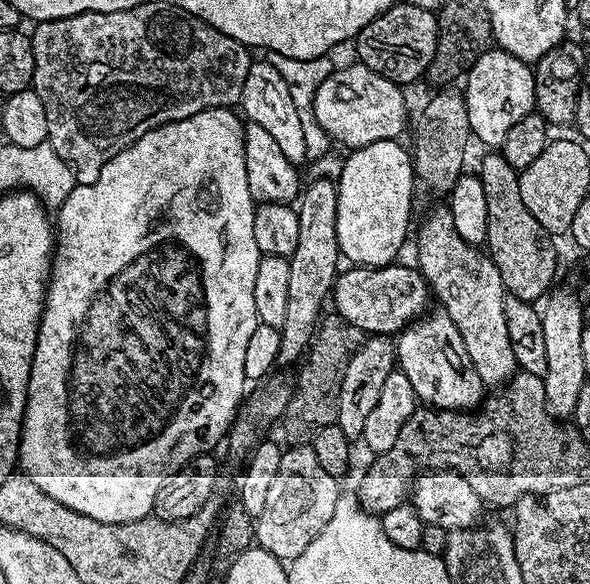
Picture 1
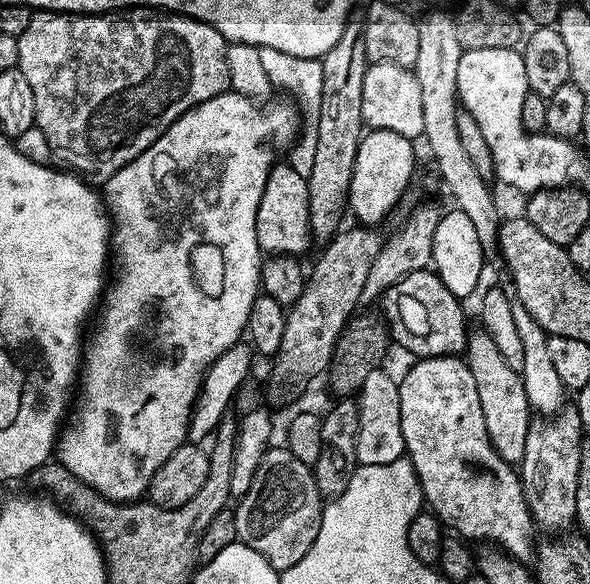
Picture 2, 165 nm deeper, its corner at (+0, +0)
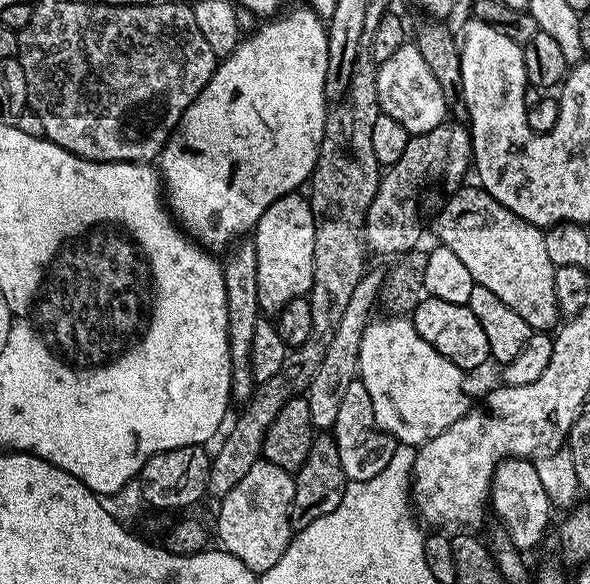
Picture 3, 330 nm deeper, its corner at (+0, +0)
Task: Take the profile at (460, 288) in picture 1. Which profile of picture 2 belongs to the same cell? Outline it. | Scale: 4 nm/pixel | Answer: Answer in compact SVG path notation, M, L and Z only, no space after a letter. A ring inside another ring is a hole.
M472 330L466 345L466 363L474 382L478 386L478 402L482 402L482 418L486 418L486 434L492 448L507 464L519 465L522 454L526 454L526 434L534 422L534 412L529 407L521 373L515 372L502 354L490 334L483 330Z

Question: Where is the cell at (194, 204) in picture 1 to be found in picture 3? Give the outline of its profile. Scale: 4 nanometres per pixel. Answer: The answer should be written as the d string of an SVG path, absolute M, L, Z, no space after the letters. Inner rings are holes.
M311 7L290 8L281 11L275 18L265 19L255 34L241 39L240 45L229 56L223 57L217 63L210 82L206 82L198 98L194 98L192 105L184 111L182 118L176 124L176 129L172 131L172 136L164 143L164 148L160 151L158 171L167 207L185 233L202 248L217 250L216 248L225 247L224 249L227 249L237 238L247 237L255 229L258 218L262 218L266 206L270 206L270 202L278 202L278 198L293 195L302 181L311 177L316 165L324 133L324 123L329 114L324 95L326 66L328 65L328 29L325 21L318 13L312 11Z

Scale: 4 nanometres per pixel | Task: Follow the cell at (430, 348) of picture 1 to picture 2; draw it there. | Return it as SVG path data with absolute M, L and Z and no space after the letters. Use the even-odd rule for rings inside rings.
M459 355L455 356L425 356L415 361L416 365L405 374L404 380L399 381L400 386L400 421L402 422L402 438L404 451L409 462L414 466L416 476L420 479L420 489L424 492L427 507L435 512L437 518L445 529L451 530L455 535L465 541L493 540L493 545L499 546L511 559L517 562L531 561L534 556L534 543L531 536L534 533L534 521L528 513L528 503L524 497L524 485L521 484L517 469L507 464L492 448L490 438L486 434L486 418L482 418L482 402L478 402L478 386L474 382L474 374L470 374L467 363Z

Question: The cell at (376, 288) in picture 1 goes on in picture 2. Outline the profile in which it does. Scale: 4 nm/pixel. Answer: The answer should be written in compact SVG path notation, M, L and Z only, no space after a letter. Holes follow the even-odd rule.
M425 270L406 274L402 282L394 282L390 290L386 290L382 297L382 315L388 325L388 330L393 341L396 340L408 352L413 352L413 357L425 356L455 356L465 351L468 343L470 325L464 321L464 308L461 297L450 294L446 286L435 274L435 271Z

